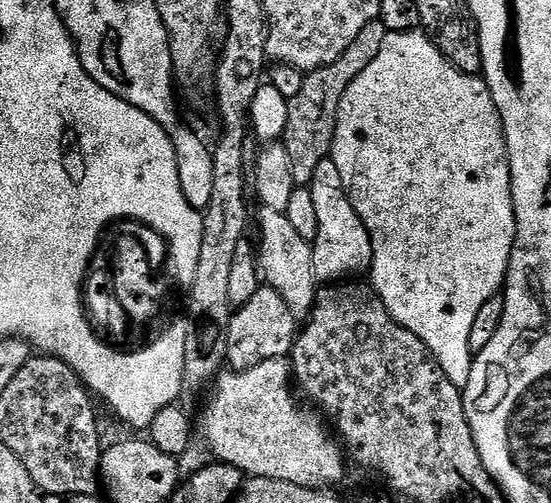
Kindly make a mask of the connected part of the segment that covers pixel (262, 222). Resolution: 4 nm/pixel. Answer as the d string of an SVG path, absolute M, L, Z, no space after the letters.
M259 207L256 224L257 220L258 232L262 235L262 242L260 240L256 246L261 275L265 283L278 291L280 298L284 298L295 321L305 322L309 320L310 311L314 309L314 300L318 297L320 287L320 281L313 270L314 245L300 234L300 230L296 230L285 212Z

